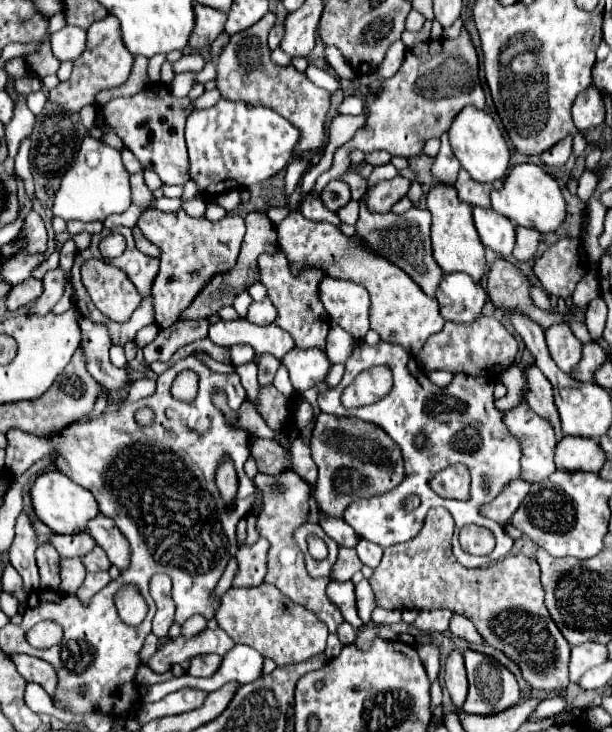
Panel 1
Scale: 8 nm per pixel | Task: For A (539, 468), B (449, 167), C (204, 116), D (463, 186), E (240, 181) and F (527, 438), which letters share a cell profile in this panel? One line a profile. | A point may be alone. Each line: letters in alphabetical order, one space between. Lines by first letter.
A F
B
C E
D

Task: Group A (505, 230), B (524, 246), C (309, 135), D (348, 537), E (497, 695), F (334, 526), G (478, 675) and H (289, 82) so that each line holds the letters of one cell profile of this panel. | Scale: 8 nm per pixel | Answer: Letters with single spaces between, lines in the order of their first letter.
A
B
C H
D F
E G

